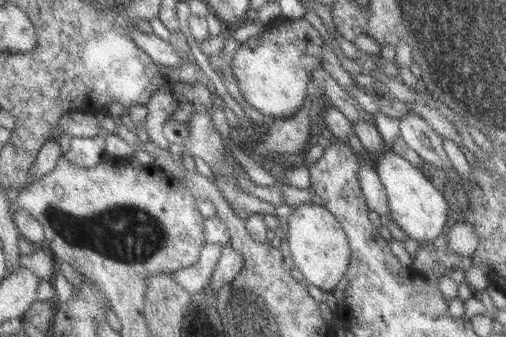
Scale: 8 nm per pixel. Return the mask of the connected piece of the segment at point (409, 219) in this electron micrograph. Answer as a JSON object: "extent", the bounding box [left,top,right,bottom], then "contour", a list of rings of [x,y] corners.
{"extent":[373,148,448,243],"contour":[[[389,148],[374,157],[373,168],[386,195],[386,205],[390,220],[410,239],[419,243],[432,241],[445,227],[448,218],[448,205],[442,193],[434,187],[431,181],[413,167],[407,160],[391,152]]]}

